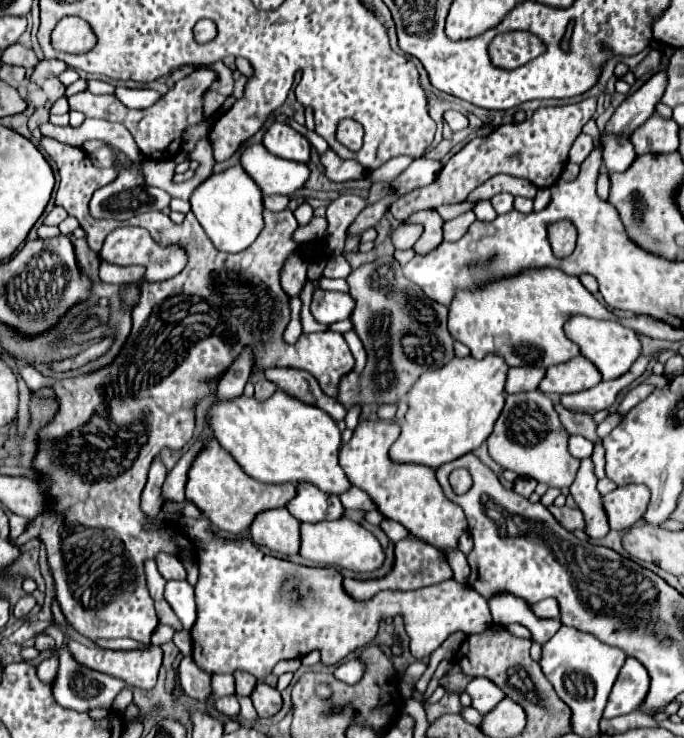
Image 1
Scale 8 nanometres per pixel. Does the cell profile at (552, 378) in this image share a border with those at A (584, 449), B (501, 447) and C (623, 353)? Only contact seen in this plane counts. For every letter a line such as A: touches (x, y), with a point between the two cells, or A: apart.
A: apart
B: touches (543, 392)
C: touches (592, 364)

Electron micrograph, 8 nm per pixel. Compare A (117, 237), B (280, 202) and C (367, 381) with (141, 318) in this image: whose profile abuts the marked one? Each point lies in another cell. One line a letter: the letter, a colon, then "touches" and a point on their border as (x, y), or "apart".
A: touches (144, 266)
B: touches (275, 210)
C: touches (340, 381)

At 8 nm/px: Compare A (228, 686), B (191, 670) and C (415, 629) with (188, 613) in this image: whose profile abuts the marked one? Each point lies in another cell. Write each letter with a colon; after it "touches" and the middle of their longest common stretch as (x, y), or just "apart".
A: apart
B: apart
C: touches (195, 608)

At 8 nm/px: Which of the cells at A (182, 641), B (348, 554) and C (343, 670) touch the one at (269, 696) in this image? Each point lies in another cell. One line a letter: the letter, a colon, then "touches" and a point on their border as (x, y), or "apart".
A: apart
B: apart
C: apart

